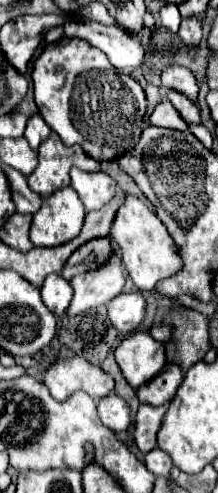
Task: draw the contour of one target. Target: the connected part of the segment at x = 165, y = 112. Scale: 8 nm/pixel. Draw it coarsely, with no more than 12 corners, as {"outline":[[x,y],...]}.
{"outline":[[161,102],[151,124],[171,130],[187,130],[187,122],[171,106]]}

